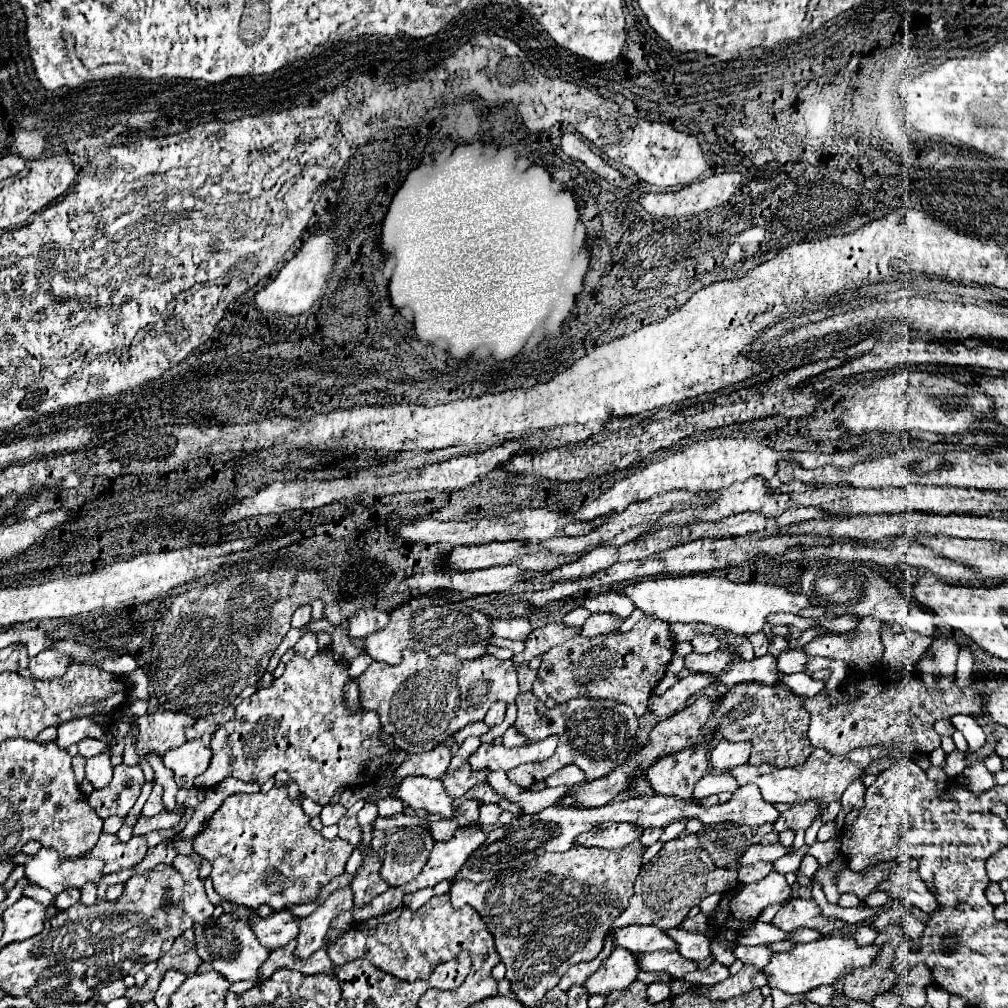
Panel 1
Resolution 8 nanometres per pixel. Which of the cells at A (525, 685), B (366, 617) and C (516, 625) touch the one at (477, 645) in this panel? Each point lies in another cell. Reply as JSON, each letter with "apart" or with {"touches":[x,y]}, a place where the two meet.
{"A":"apart","B":{"touches":[381,629]},"C":{"touches":[490,627]}}

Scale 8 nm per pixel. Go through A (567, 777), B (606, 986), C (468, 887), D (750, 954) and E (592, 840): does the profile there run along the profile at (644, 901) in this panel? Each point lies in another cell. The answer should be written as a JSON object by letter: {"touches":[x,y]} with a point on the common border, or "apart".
{"A":"apart","B":{"touches":[599,965]},"C":{"touches":[608,930]},"D":"apart","E":"apart"}

